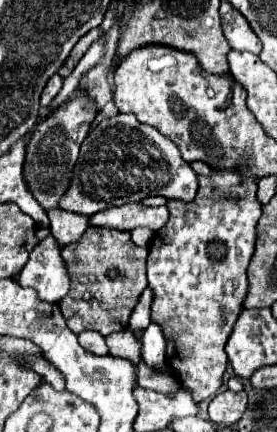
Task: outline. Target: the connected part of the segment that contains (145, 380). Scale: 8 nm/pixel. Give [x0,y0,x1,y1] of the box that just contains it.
[136,363,180,395]

